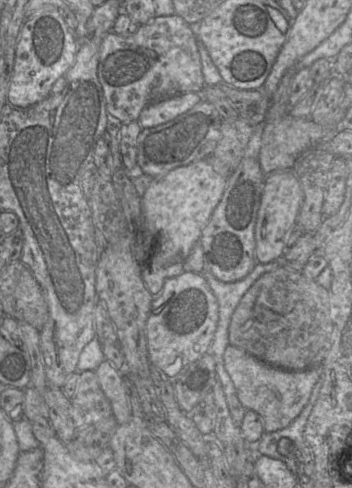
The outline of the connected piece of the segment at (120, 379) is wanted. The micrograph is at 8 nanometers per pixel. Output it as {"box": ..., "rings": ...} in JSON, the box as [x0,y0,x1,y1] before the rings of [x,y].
{"box":[96,360,131,425],"rings":[[[104,360],[96,369],[99,385],[109,400],[112,416],[118,425],[131,419],[130,405],[127,396],[127,379],[124,373],[117,370],[109,361]]]}

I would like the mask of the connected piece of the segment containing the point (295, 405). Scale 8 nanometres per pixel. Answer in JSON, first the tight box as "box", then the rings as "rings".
{"box":[223,345,321,433],"rings":[[[228,345],[223,354],[224,368],[229,374],[241,404],[259,414],[265,433],[287,427],[307,404],[315,384],[321,379],[321,366],[286,370],[264,363],[242,349]]]}

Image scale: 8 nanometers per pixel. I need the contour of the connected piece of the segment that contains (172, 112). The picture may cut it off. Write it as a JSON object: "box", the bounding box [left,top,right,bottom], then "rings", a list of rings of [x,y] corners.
{"box":[137,93,202,128],"rings":[[[199,93],[177,94],[146,106],[137,121],[143,128],[151,128],[175,119],[202,101]]]}

